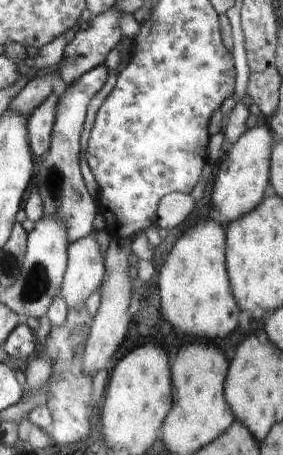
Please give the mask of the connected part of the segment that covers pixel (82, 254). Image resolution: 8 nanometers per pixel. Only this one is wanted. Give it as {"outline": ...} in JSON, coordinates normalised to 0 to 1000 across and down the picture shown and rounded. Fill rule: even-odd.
{"outline":[[[329,508],[307,523],[251,536],[240,549],[237,596],[219,622],[219,646],[237,681],[300,673],[318,648],[357,629],[378,587],[350,549],[350,521]]]}

